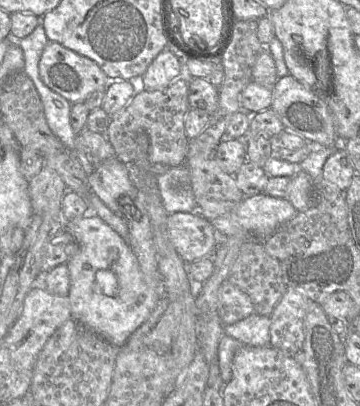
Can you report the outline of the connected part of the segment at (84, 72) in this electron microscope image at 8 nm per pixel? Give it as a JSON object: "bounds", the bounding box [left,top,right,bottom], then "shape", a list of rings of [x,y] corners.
{"bounds":[39,40,110,104],"shape":[[[50,40],[39,61],[39,74],[46,86],[65,97],[72,104],[84,102],[93,92],[106,89],[110,82],[95,61]]]}

